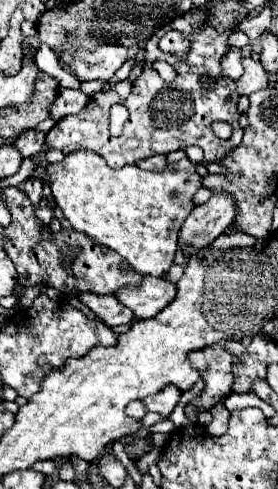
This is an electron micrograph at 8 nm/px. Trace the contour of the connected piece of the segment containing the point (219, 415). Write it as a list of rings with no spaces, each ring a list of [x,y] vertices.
[[[221,399],[213,409],[211,409],[211,415],[213,415],[213,421],[211,425],[207,427],[207,433],[209,435],[215,435],[215,437],[221,437],[221,433],[227,431],[227,425],[229,425],[229,411],[225,407],[225,399]]]

